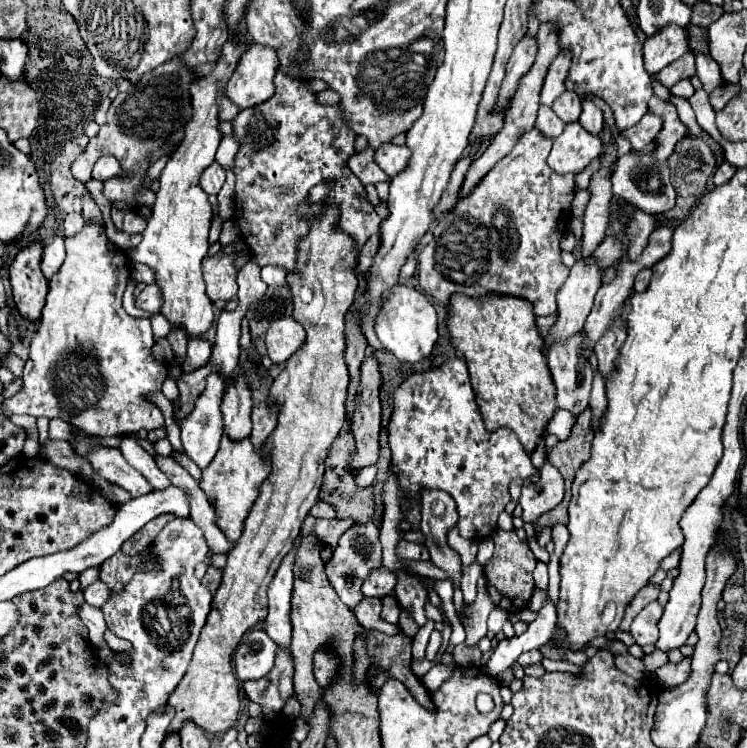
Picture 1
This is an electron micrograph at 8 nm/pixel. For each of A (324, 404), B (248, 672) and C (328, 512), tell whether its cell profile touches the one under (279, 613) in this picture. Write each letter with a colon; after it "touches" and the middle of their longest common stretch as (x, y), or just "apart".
A: touches (271, 582)
B: touches (271, 638)
C: apart

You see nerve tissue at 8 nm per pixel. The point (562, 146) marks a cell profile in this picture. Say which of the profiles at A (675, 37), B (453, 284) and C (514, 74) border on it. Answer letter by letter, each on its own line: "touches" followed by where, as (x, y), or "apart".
A: apart
B: touches (549, 165)
C: apart

